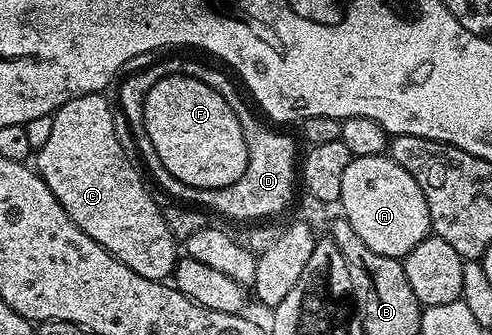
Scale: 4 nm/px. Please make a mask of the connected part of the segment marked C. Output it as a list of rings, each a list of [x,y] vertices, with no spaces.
[[[86,93],[77,99],[69,99],[69,103],[55,110],[51,117],[53,131],[49,131],[45,147],[34,154],[33,165],[49,191],[53,191],[57,203],[65,207],[65,215],[69,215],[69,219],[89,235],[89,239],[109,250],[137,275],[150,281],[166,282],[174,274],[181,253],[175,250],[177,242],[163,217],[161,205],[151,198],[143,182],[144,174],[137,165],[135,170],[134,163],[127,158],[128,150],[120,140],[120,130],[115,130],[115,117],[117,121],[116,110],[105,101],[102,93]]]

